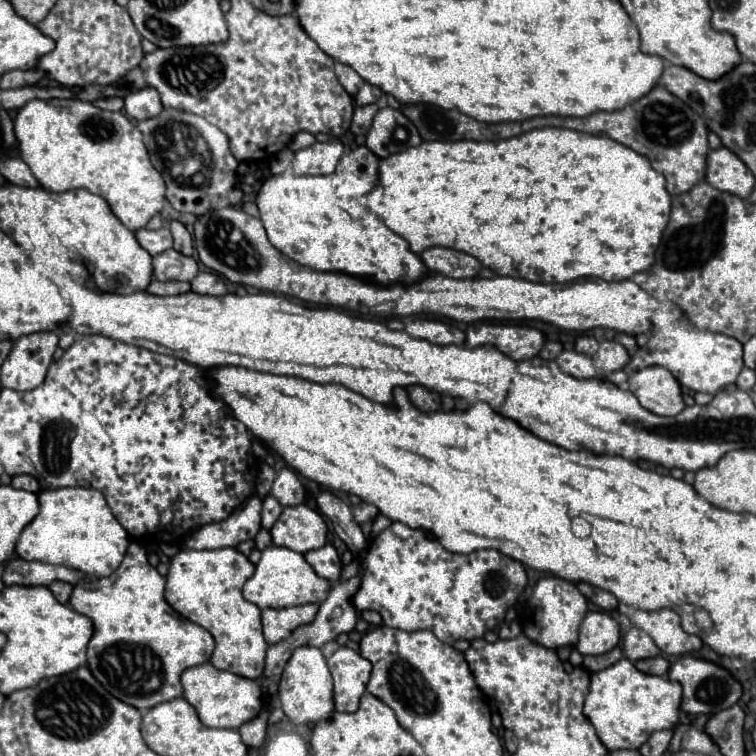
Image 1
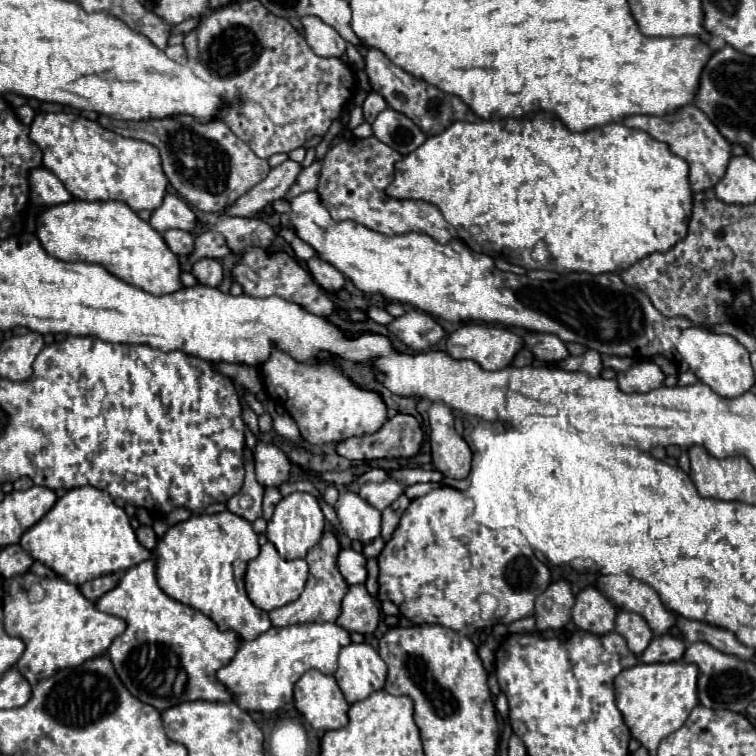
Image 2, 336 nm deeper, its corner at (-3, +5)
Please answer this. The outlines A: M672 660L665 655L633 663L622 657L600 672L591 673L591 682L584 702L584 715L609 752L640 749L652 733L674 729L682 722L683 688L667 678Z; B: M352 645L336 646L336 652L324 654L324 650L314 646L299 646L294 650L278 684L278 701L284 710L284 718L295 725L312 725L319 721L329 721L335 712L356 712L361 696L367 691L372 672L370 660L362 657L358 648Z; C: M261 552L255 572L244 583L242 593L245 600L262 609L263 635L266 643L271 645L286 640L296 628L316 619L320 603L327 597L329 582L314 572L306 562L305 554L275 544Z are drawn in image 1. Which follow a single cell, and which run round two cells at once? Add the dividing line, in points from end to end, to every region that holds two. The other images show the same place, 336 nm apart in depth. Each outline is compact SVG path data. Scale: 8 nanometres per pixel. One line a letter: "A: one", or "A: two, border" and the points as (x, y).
A: two, border (635, 663), (641, 671), (666, 677)
B: two, border (327, 656), (326, 665), (332, 679), (332, 696), (335, 711)
C: two, border (319, 603), (308, 602), (262, 609)

